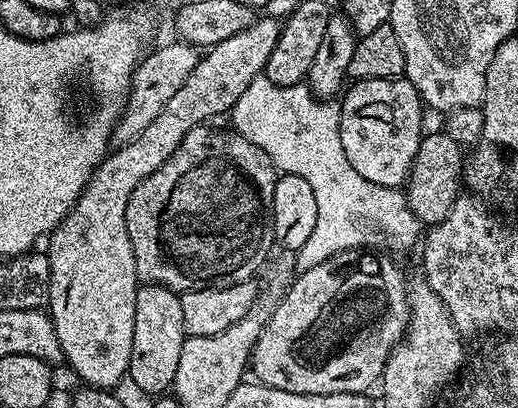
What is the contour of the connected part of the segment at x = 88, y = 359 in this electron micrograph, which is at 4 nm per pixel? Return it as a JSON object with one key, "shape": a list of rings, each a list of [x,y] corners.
{"shape":[[[260,16],[245,31],[240,31],[238,35],[232,35],[230,39],[224,39],[223,42],[210,46],[200,56],[197,67],[193,67],[193,71],[189,75],[189,79],[185,79],[185,83],[181,83],[181,88],[169,99],[169,103],[165,103],[165,107],[161,109],[161,115],[157,115],[157,119],[153,119],[153,123],[149,123],[149,127],[145,127],[145,131],[141,131],[133,140],[120,144],[114,151],[108,152],[104,157],[102,164],[95,169],[91,175],[91,181],[83,189],[83,194],[77,199],[77,203],[67,213],[67,218],[60,223],[55,232],[50,234],[51,249],[46,250],[47,258],[51,260],[51,300],[49,302],[49,316],[53,327],[57,331],[57,337],[61,343],[63,358],[66,364],[71,364],[71,369],[77,376],[83,380],[84,386],[92,389],[104,389],[106,391],[118,390],[118,385],[125,381],[128,376],[127,368],[129,367],[129,359],[133,351],[133,319],[137,315],[137,291],[141,284],[137,275],[137,263],[133,259],[133,247],[129,243],[129,231],[125,227],[125,207],[129,203],[129,195],[133,195],[133,191],[137,191],[137,187],[145,179],[149,179],[149,175],[153,175],[153,171],[157,171],[157,167],[161,167],[169,159],[169,155],[173,155],[173,151],[177,151],[177,147],[181,147],[181,139],[185,139],[185,135],[191,129],[197,128],[199,125],[210,122],[210,117],[219,117],[230,114],[233,106],[237,103],[237,99],[241,99],[245,87],[249,87],[249,83],[253,83],[253,79],[260,76],[266,70],[269,63],[269,55],[273,55],[273,47],[277,47],[277,39],[279,38],[279,30],[281,28],[280,18]]]}

